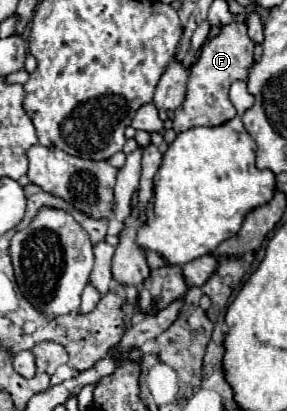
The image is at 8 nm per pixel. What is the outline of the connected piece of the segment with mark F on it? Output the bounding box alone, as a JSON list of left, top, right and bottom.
[173,23,255,133]

